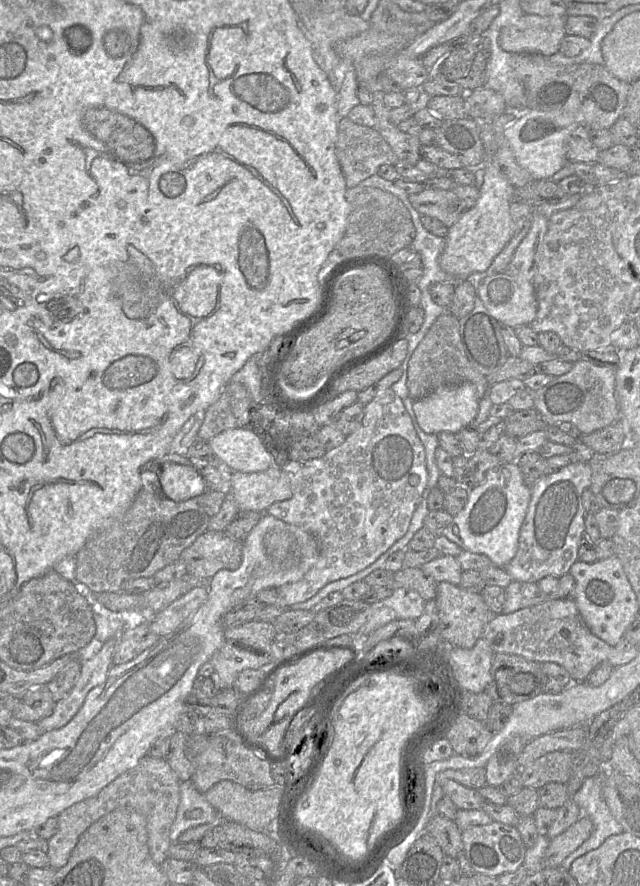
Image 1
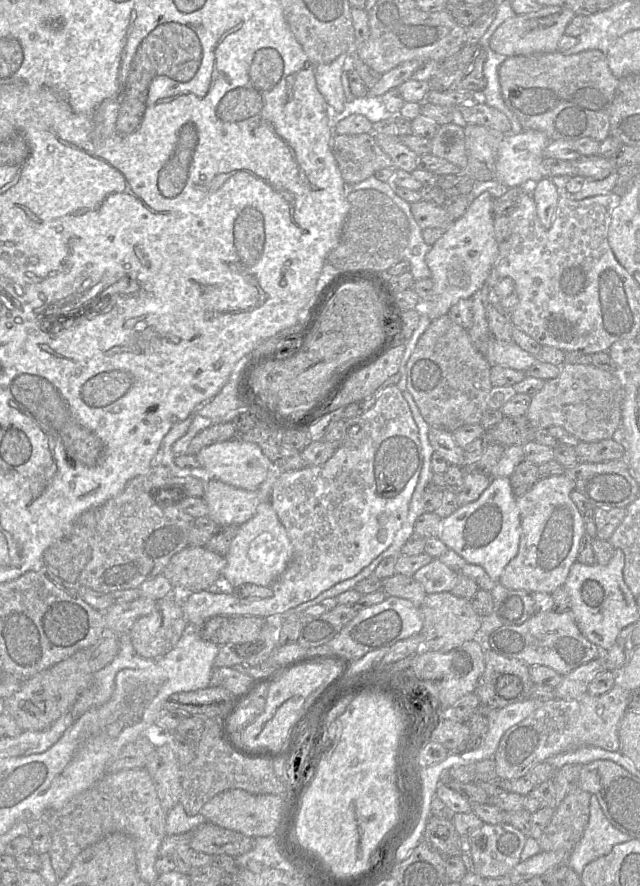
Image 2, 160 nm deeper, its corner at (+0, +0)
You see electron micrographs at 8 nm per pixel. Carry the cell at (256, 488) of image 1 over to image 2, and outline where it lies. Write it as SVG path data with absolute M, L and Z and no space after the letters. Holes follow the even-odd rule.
M206 477L203 500L208 507L208 515L218 525L241 525L251 519L257 510L260 499L257 491L236 488L215 478Z

